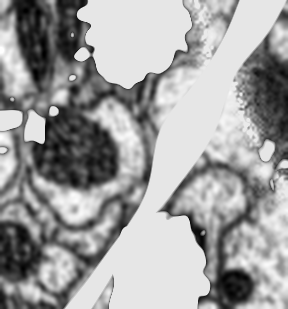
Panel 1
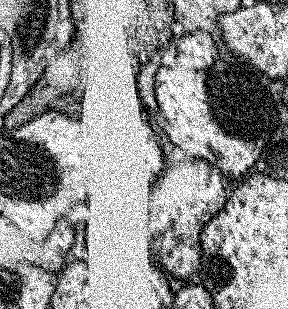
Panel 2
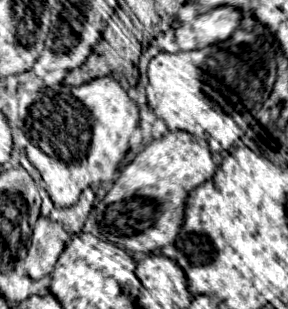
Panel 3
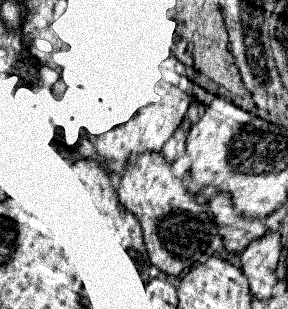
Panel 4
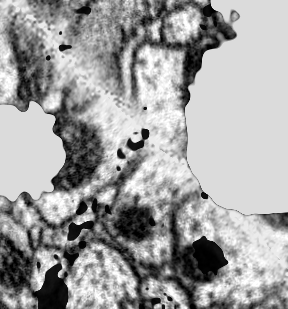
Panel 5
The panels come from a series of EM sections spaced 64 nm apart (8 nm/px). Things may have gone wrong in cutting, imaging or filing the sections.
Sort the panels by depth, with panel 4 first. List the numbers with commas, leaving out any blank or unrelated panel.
4, 3, 1, 5, 2

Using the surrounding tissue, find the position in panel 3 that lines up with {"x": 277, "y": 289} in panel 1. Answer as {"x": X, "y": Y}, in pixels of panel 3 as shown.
{"x": 244, "y": 261}

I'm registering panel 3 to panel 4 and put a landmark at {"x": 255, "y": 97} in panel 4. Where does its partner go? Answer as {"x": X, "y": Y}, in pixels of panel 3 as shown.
{"x": 65, "y": 70}

